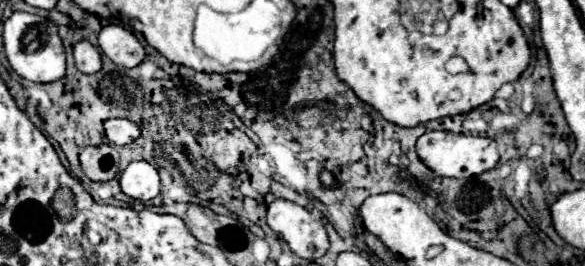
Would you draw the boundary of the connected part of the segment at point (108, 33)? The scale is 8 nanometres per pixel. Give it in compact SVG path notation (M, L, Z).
M108 25L100 31L98 43L102 53L112 59L116 65L124 67L136 67L142 63L146 52L142 43L136 39L136 35L120 25Z

